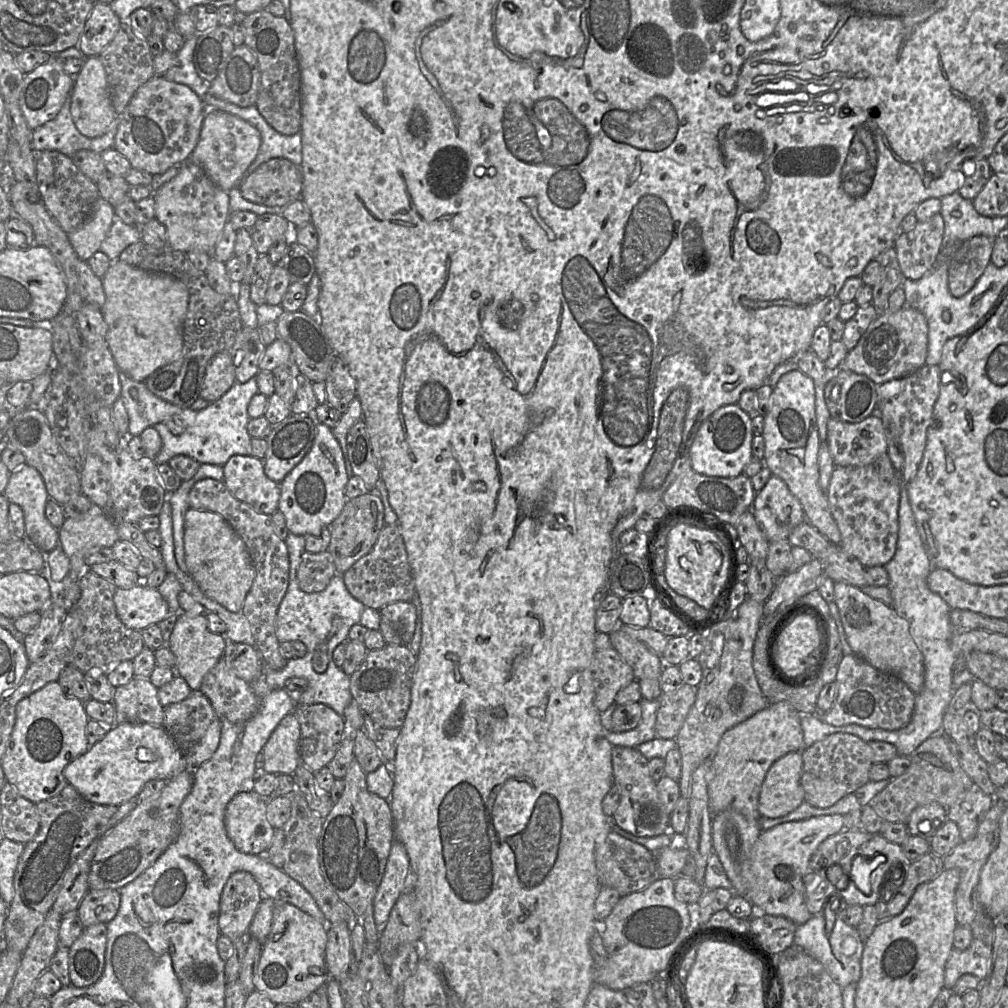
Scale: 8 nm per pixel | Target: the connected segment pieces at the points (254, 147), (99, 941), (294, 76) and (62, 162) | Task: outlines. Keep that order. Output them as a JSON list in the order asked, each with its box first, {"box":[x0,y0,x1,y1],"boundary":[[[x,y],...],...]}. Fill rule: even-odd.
[{"box":[187,109,261,192],"boundary":[[[218,109],[205,115],[198,143],[187,161],[201,167],[219,188],[229,192],[239,186],[261,146],[259,130],[242,118]]]},{"box":[69,923,107,988],"boundary":[[[97,923],[84,928],[69,949],[71,984],[78,988],[96,983],[103,974],[107,945],[107,924]]]},{"box":[243,10,301,135],"boundary":[[[267,10],[247,14],[243,25],[244,44],[254,53],[258,60],[260,71],[259,92],[255,106],[260,114],[277,132],[283,135],[293,135],[301,132],[301,73],[297,59],[294,33],[284,16],[274,16]]]},{"box":[36,150,100,234],"boundary":[[[55,150],[37,152],[36,180],[42,203],[66,234],[85,222],[100,197],[97,183],[87,178],[71,157]]]}]

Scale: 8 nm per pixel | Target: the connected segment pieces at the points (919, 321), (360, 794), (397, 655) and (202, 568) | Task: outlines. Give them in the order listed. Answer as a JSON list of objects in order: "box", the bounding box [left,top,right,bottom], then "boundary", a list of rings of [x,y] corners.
[{"box":[841,305,927,385],"boundary":[[[905,305],[895,312],[879,311],[857,345],[848,351],[841,367],[865,375],[880,385],[909,375],[925,365],[927,349],[927,320],[920,311]]]},{"box":[318,757,394,918],"boundary":[[[354,757],[343,778],[343,794],[324,819],[318,843],[319,866],[325,881],[358,918],[373,904],[394,841],[390,801],[368,790],[366,776]]]},{"box":[350,644,416,729],"boundary":[[[386,644],[383,648],[367,652],[365,660],[350,676],[350,691],[365,715],[371,717],[384,728],[400,729],[405,721],[411,703],[411,687],[416,667],[416,655],[407,644]]]},{"box":[184,507,255,612],"boundary":[[[190,507],[184,519],[188,573],[208,597],[232,612],[242,612],[244,600],[255,578],[255,568],[244,541],[218,513]]]}]

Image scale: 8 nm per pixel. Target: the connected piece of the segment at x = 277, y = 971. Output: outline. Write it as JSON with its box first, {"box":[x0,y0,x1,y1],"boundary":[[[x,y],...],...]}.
{"box":[254,902,331,1005],"boundary":[[[276,902],[271,931],[254,978],[255,989],[268,995],[276,1004],[297,1005],[310,993],[327,984],[331,976],[325,963],[328,925],[324,925],[293,904]]]}

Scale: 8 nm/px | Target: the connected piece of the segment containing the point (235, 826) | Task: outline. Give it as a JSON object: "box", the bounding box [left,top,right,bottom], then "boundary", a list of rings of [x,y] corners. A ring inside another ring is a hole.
{"box":[225,788,275,855],"boundary":[[[244,788],[228,803],[225,829],[239,851],[265,855],[270,848],[275,829],[268,819],[267,800],[253,789]]]}

